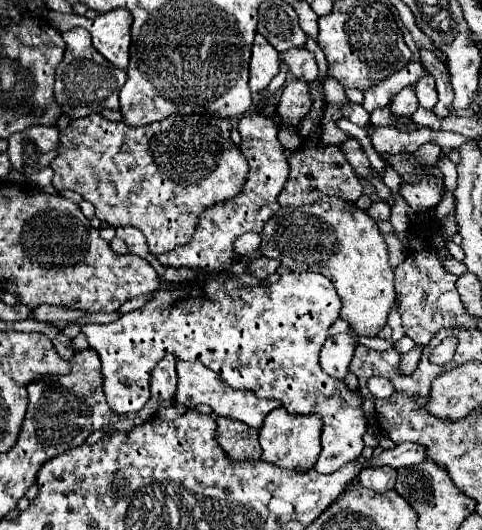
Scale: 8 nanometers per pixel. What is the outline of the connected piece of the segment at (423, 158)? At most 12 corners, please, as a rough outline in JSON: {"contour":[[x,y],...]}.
{"contour":[[437,143],[421,145],[413,155],[423,167],[435,165],[441,147]]}

